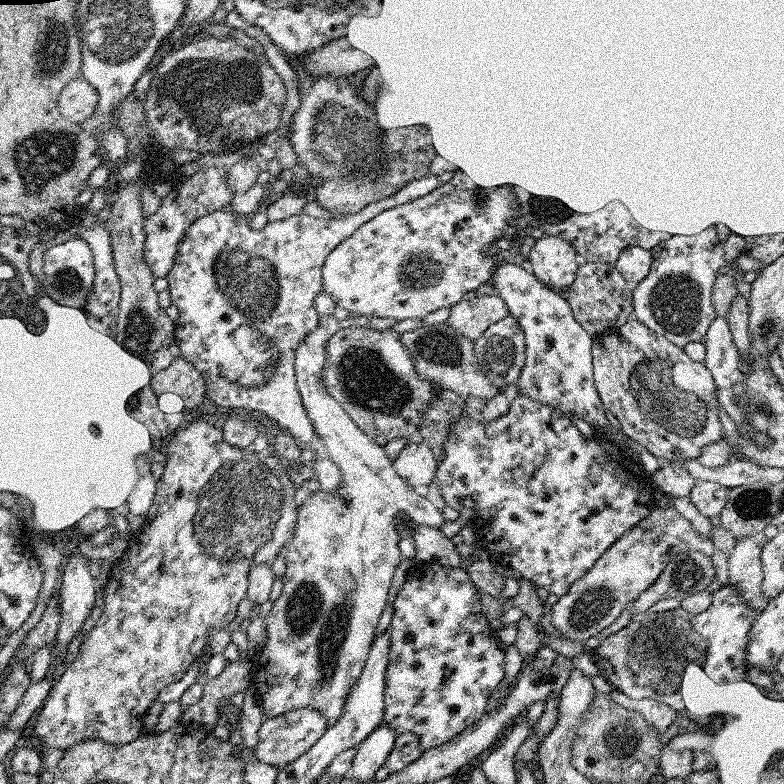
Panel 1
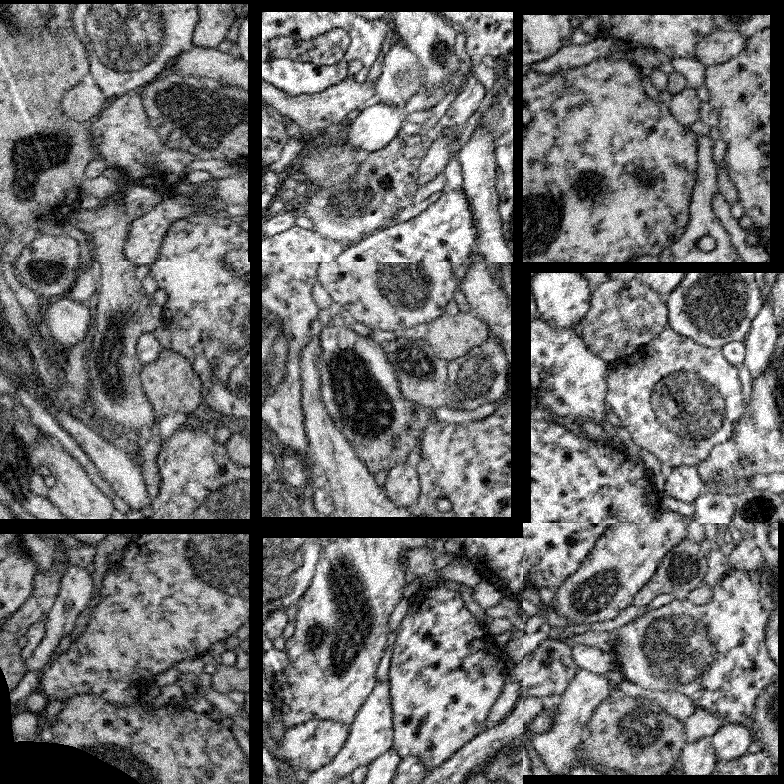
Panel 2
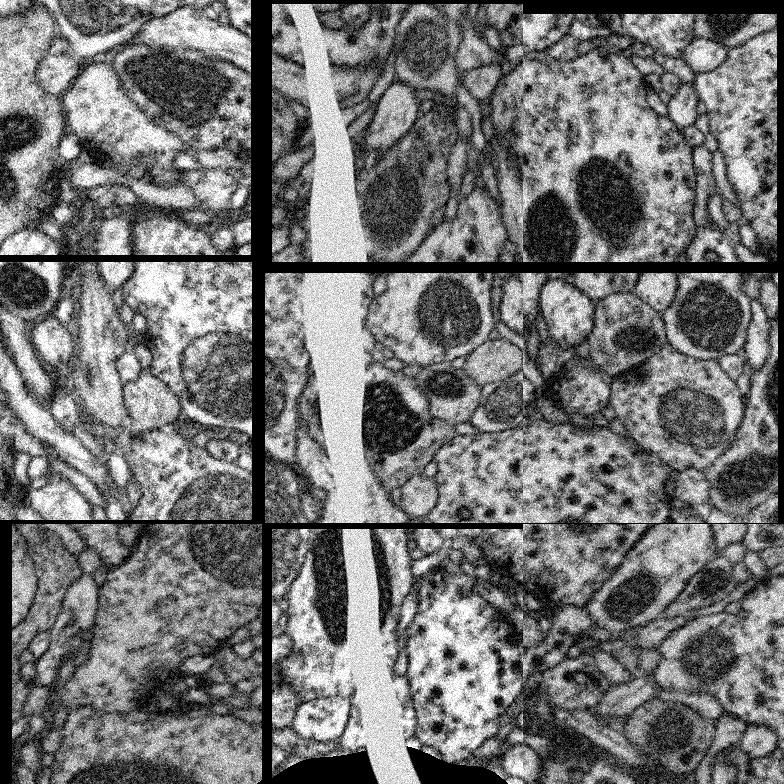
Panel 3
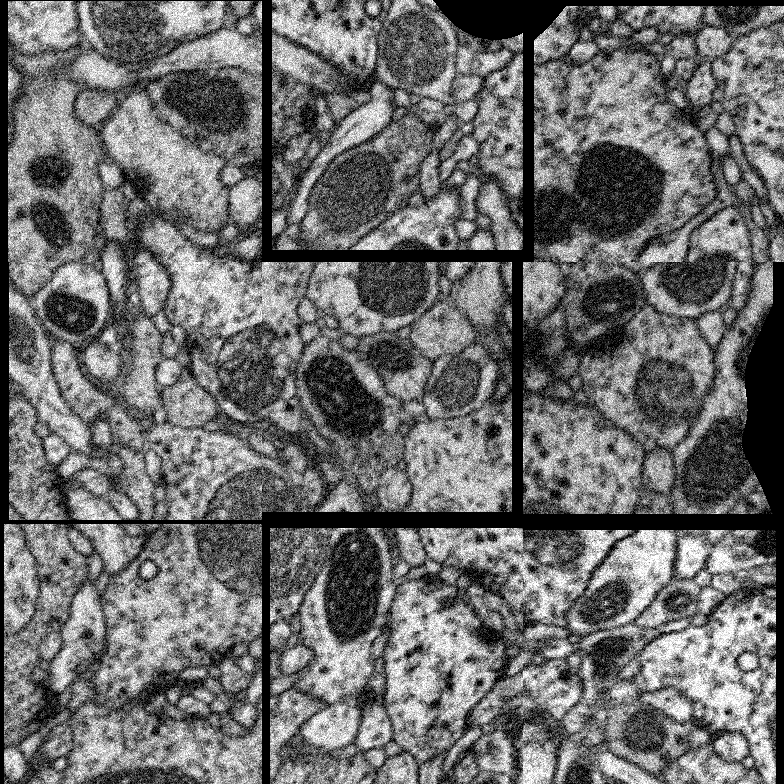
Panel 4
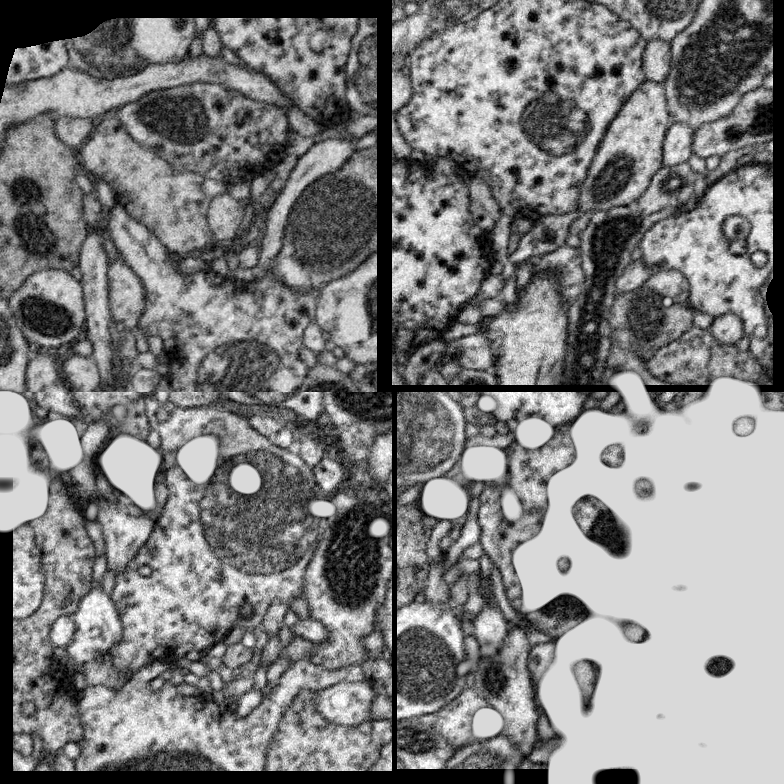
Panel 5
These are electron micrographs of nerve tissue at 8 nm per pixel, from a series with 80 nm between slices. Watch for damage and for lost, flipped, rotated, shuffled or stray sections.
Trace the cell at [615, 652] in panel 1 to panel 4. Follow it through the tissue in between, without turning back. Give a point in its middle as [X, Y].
[701, 660]

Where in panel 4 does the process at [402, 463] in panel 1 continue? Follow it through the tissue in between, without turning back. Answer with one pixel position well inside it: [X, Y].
[394, 490]

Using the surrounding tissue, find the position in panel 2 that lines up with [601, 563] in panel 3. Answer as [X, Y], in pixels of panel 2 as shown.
[577, 551]

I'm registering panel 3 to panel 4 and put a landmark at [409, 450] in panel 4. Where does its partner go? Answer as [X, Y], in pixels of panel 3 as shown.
[439, 460]

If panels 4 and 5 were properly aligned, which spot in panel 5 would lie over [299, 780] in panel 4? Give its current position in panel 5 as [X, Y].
[301, 752]

